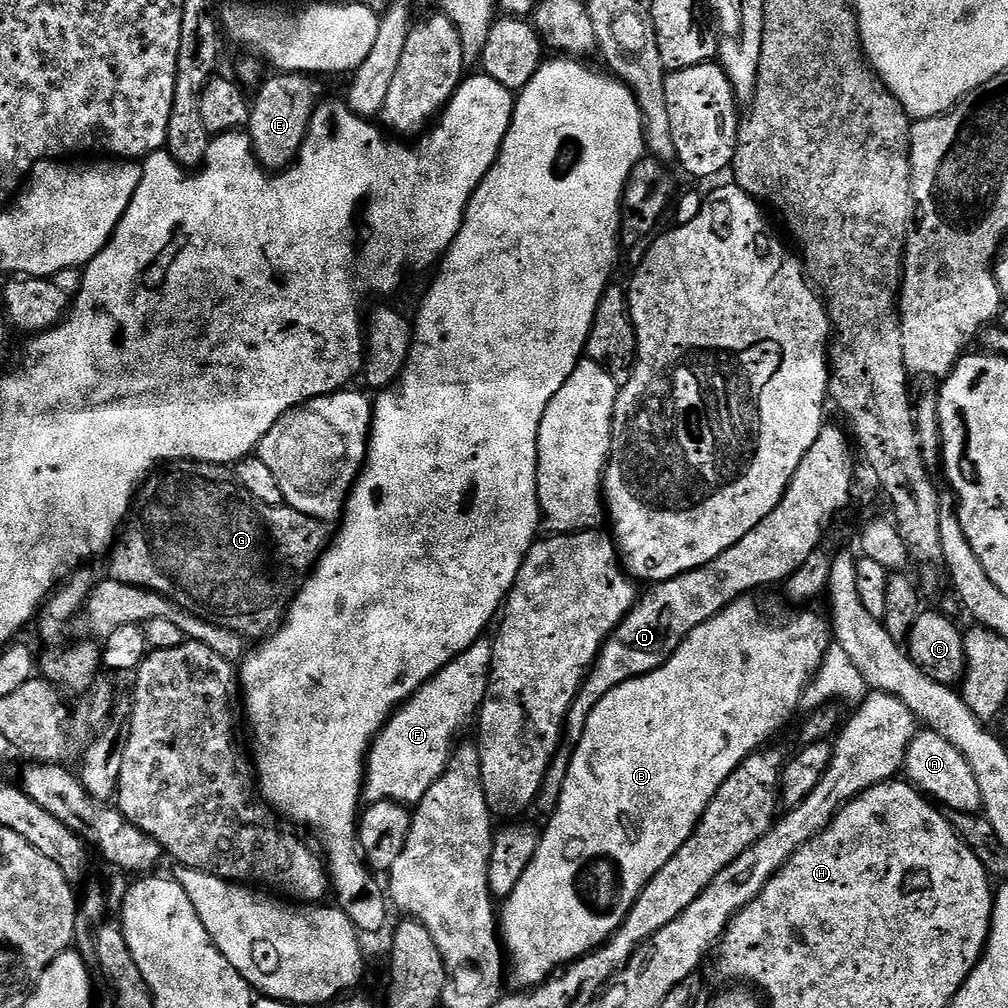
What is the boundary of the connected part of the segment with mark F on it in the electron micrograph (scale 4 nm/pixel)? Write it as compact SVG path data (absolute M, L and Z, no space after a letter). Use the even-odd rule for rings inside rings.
M488 636L477 639L389 717L372 741L365 759L363 795L369 803L393 800L405 806L414 806L434 782L440 780L454 751L456 734L471 720L473 723L484 701L492 666L492 641Z

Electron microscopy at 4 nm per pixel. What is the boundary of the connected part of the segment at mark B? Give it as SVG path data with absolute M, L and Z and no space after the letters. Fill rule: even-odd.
M751 595L740 597L735 600L730 606L726 606L717 616L710 618L706 622L702 622L702 626L698 626L698 630L694 630L687 636L686 639L678 646L678 650L674 650L674 654L667 662L660 668L654 669L652 672L647 672L644 676L639 676L633 680L627 680L622 682L622 686L618 686L614 690L610 690L610 694L606 694L606 698L602 698L602 702L598 702L598 706L594 706L594 710L590 714L590 722L586 722L586 734L582 738L582 742L575 745L572 761L570 762L570 770L566 774L566 782L562 786L562 798L558 802L556 811L551 813L547 817L548 825L542 828L539 833L539 844L537 846L537 852L530 860L530 864L526 866L526 870L522 873L522 878L519 878L518 884L514 886L514 890L507 896L507 899L503 901L502 906L498 912L498 932L502 937L502 948L506 953L506 964L510 969L510 984L511 987L516 990L531 990L539 988L545 980L556 975L557 972L565 969L568 965L574 963L576 960L581 960L588 953L592 952L596 948L600 948L605 942L612 937L622 926L622 922L630 914L630 910L634 906L634 902L638 898L638 894L646 886L646 882L650 882L650 878L654 878L654 874L658 874L658 870L662 870L662 866L666 866L666 862L670 862L670 858L674 858L674 854L678 854L678 850L682 850L682 846L690 838L690 834L698 826L698 822L702 818L702 814L706 810L706 806L710 806L710 802L714 798L714 794L718 794L718 790L722 786L722 782L726 782L726 778L730 778L730 774L734 774L734 770L742 761L748 756L751 756L753 752L763 749L765 745L769 743L768 740L792 715L796 712L796 707L801 707L804 691L808 689L808 681L815 676L816 671L822 666L822 658L830 647L830 624L827 619L824 620L816 612L804 612L808 610L800 610L797 616L780 616L776 621L771 624L768 621L766 613L760 609L760 604Z

